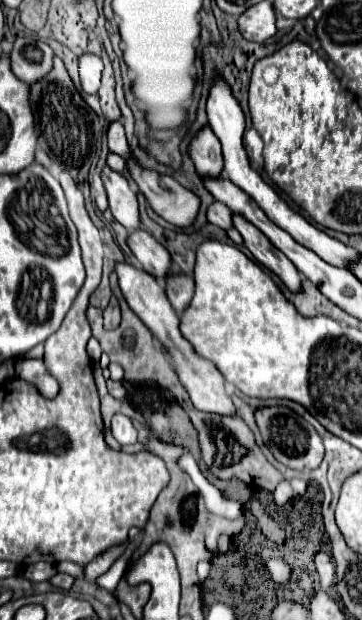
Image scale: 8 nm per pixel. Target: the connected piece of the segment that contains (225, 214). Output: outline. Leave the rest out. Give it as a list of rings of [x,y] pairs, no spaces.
[[[215,201],[209,209],[207,209],[207,219],[213,225],[219,225],[221,229],[233,229],[233,213],[231,209],[227,209],[227,205]]]

